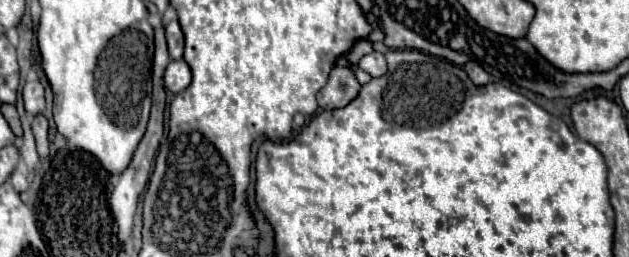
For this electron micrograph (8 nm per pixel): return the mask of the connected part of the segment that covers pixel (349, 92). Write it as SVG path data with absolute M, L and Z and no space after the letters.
M336 66L330 72L328 84L318 92L318 104L324 110L344 108L360 92L360 84L350 66Z

